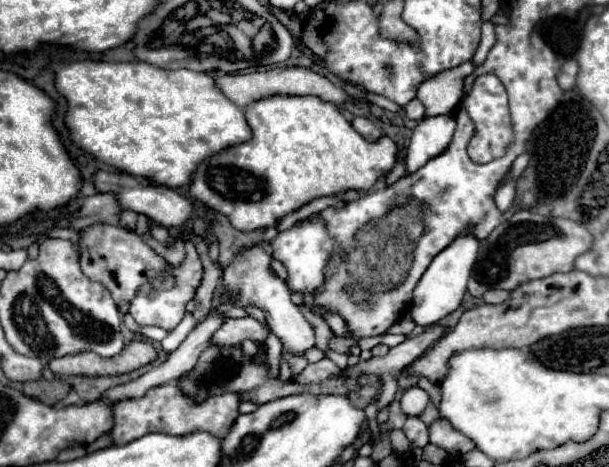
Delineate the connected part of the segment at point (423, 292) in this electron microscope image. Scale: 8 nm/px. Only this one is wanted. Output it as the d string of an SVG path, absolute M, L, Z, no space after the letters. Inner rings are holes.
M461 235L431 261L431 265L427 267L427 271L423 273L423 277L413 289L413 303L409 307L411 317L417 325L423 325L423 327L435 325L439 319L443 319L445 315L449 315L461 305L463 295L467 291L469 273L473 269L473 263L477 261L477 247L479 247L479 241L475 237Z

